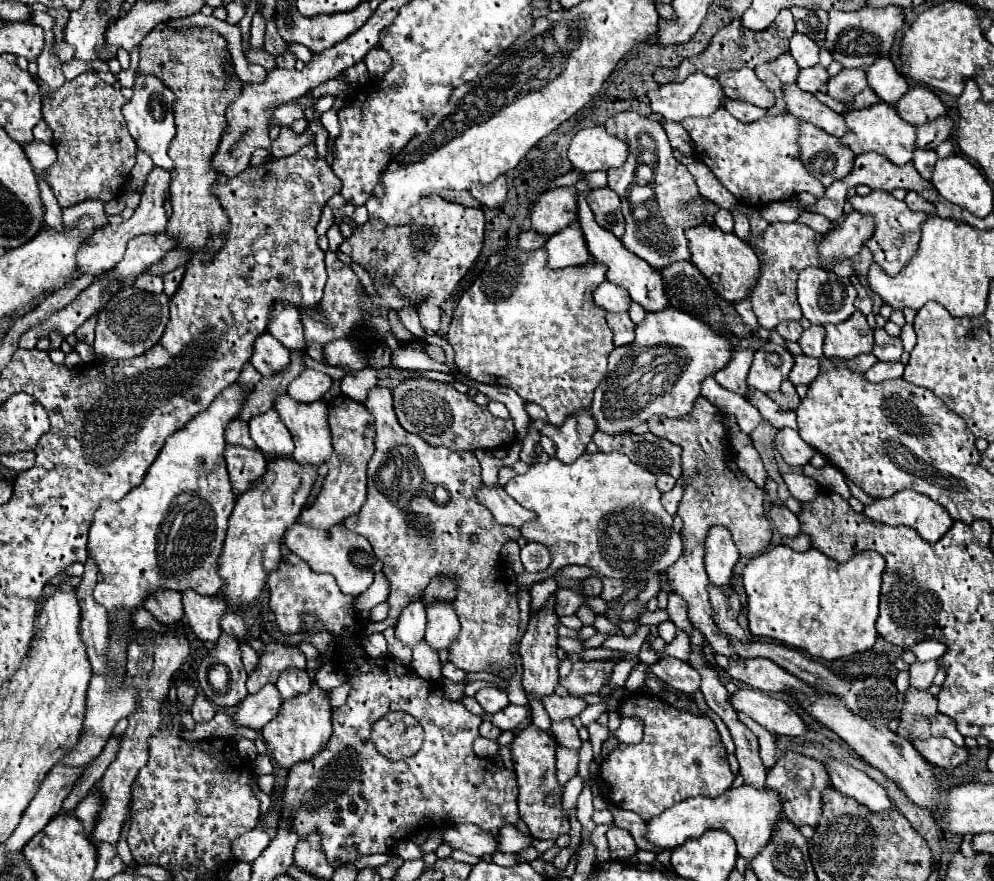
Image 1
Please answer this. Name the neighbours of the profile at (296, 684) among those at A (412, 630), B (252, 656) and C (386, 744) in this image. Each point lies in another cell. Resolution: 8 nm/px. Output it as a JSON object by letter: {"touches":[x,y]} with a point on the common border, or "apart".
{"A":"apart","B":"apart","C":"apart"}

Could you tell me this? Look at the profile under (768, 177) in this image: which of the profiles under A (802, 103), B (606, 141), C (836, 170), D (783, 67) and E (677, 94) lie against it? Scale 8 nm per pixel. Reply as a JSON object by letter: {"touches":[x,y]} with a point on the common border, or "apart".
{"A":{"touches":[794,116]},"B":"apart","C":{"touches":[801,160]},"D":{"touches":[776,113]},"E":{"touches":[701,116]}}

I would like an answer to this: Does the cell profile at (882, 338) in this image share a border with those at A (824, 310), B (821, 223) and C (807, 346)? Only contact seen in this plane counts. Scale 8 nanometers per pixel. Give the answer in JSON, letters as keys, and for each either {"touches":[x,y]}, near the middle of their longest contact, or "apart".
{"A":"apart","B":"apart","C":"apart"}

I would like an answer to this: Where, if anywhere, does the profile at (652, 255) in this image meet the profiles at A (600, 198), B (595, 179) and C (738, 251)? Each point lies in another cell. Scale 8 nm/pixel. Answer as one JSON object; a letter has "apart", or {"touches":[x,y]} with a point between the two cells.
{"A":{"touches":[620,208]},"B":{"touches":[607,179]},"C":{"touches":[688,239]}}

